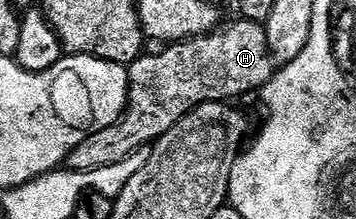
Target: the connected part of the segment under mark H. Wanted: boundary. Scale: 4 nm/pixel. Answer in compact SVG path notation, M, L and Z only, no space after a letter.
M239 19L236 25L224 24L213 33L205 37L192 37L190 41L168 44L160 53L144 55L130 66L129 72L133 78L133 100L115 124L89 135L89 139L82 141L67 157L66 168L72 173L88 173L101 167L113 167L139 149L154 146L177 124L185 115L192 113L198 105L206 101L230 102L231 97L239 97L242 93L251 93L254 89L262 90L270 86L271 78L277 73L277 61L273 56L271 39L267 35L266 24L258 21Z

